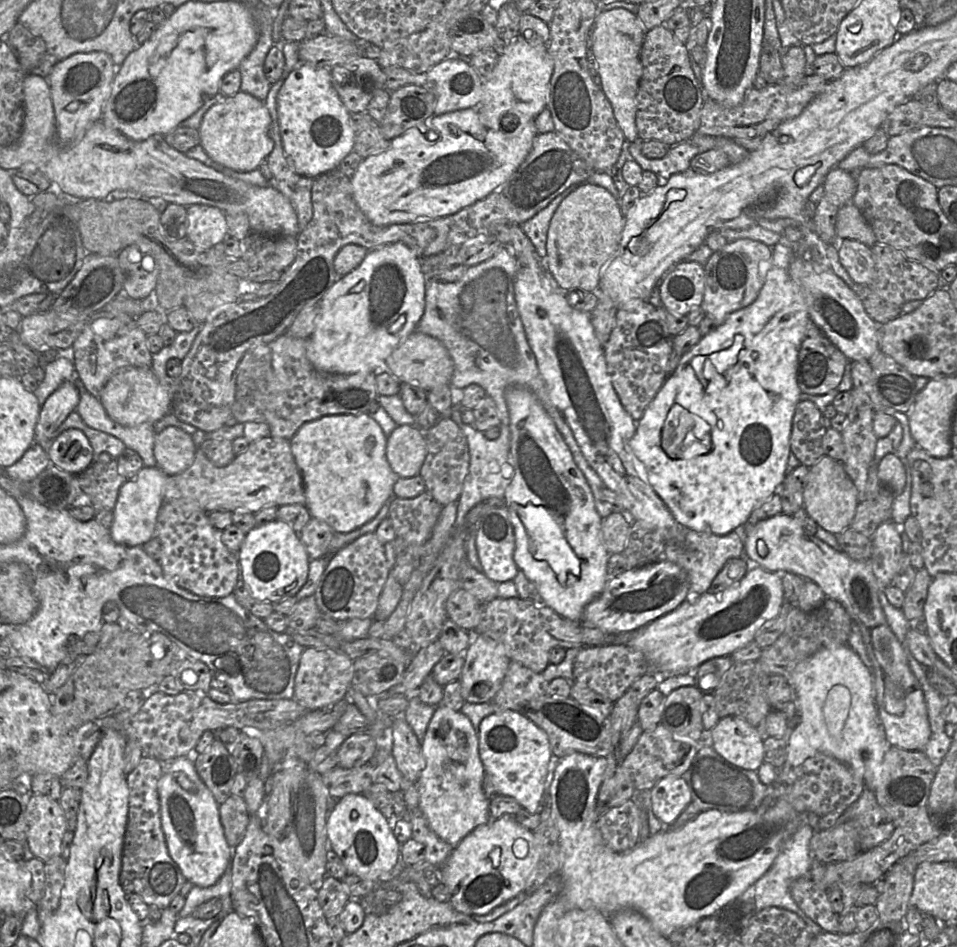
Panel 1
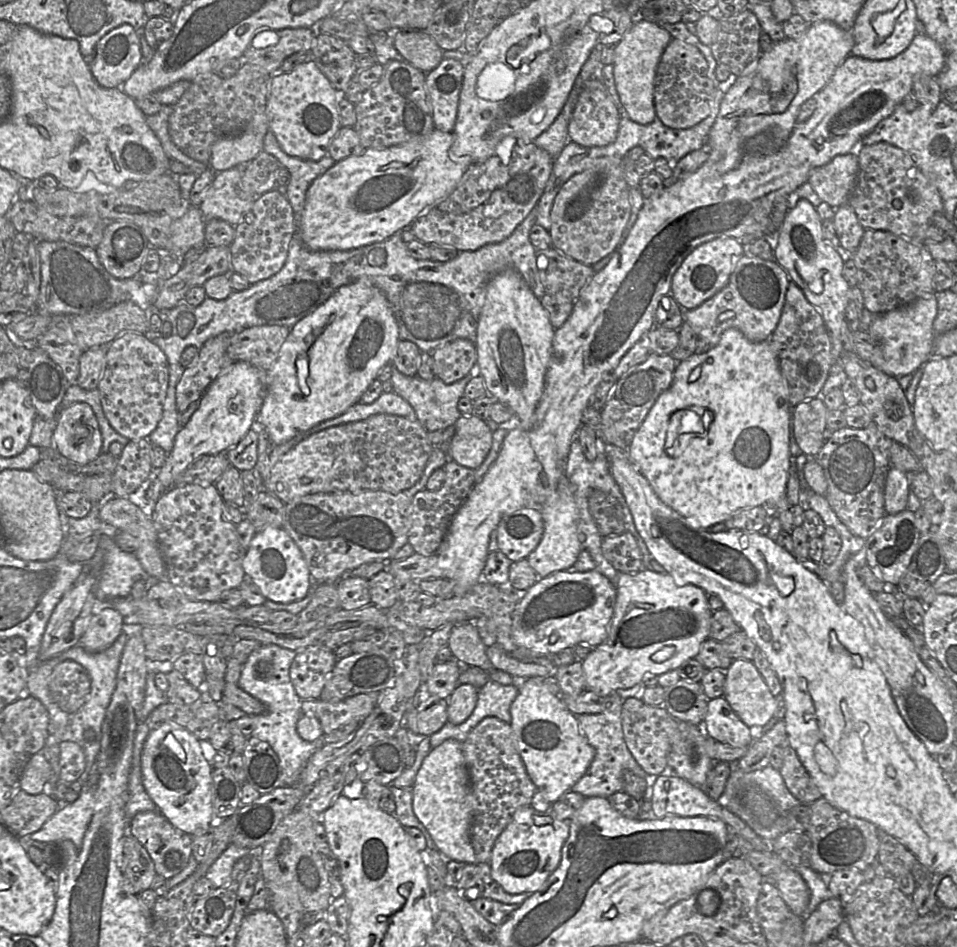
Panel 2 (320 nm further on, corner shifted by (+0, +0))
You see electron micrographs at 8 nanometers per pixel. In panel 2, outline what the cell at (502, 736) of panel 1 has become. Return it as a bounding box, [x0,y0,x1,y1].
[510,677,595,804]

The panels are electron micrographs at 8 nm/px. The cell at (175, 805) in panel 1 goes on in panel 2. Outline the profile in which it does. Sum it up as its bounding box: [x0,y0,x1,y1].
[141,722,214,835]

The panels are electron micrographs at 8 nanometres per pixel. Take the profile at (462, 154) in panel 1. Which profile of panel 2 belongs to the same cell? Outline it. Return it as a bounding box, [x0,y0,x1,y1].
[298,128,475,251]

